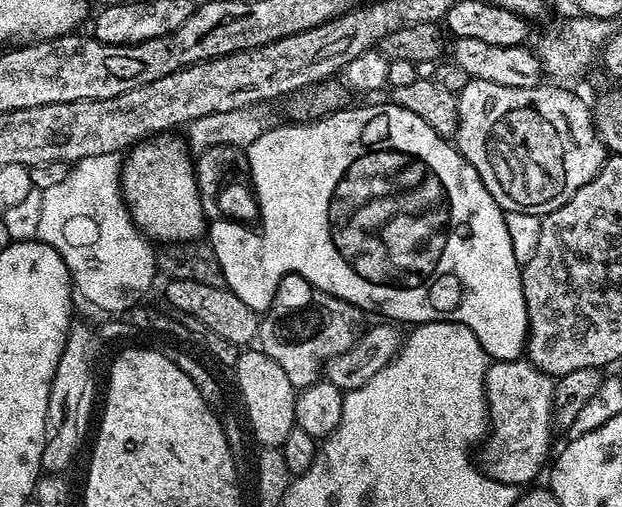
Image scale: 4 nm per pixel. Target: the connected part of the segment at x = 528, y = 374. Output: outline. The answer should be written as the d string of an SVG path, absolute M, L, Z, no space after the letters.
M526 360L492 361L483 378L487 400L490 433L482 443L481 469L493 480L510 486L526 487L548 465L553 431L553 396L555 382L552 375L542 374Z

